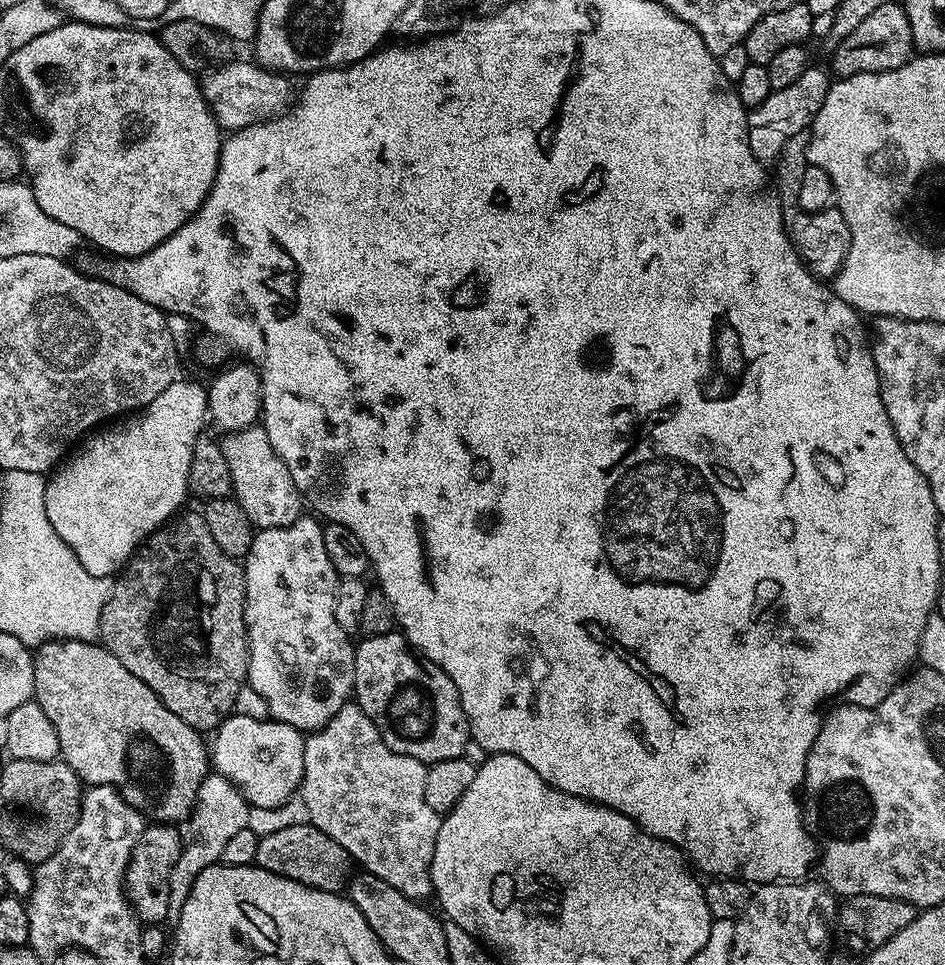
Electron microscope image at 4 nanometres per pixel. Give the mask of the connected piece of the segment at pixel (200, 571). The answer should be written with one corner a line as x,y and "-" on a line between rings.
181,511
173,516
167,524
163,524
149,534
148,539
136,549
131,560
124,565
115,581
117,584
111,585
108,601
102,606
99,643
103,644
106,650
110,650
110,654
114,654
114,658
118,658
118,662
122,662
122,666
126,666
126,670
130,670
130,674
134,674
134,678
142,678
142,682
146,682
146,686
150,686
150,690
154,690
154,694
158,694
158,698
164,703
166,710
174,710
174,714
178,714
178,718
182,718
182,722
186,722
201,734
208,734
219,728
221,722
233,715
238,690
246,687
248,679
248,631
244,621
246,586
244,585
244,569
241,561
222,552
221,547
214,542
214,537
210,534
210,529
199,511
188,511

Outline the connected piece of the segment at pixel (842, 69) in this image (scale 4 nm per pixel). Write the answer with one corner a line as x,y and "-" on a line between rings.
890,2
886,6
878,6
874,14
866,17
852,34
846,34
846,38
839,40
835,47
831,71
836,71
837,77
853,76
863,72
885,72
902,66
914,55
910,20
903,3

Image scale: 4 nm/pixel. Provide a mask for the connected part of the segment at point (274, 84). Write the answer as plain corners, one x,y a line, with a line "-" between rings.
229,59
226,64
218,64
203,73
200,89
212,117
225,133
231,134
239,128
263,124
265,120
279,116
293,103
294,88
287,75
260,67
255,62

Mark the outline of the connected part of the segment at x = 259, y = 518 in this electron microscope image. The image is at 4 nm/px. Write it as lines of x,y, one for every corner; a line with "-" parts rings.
263,426
229,432
223,439
219,445
230,466
234,498
241,504
246,518
257,529
290,526
290,522
302,514
302,497
290,470
286,470
286,462
282,462
274,446
270,446
270,438

